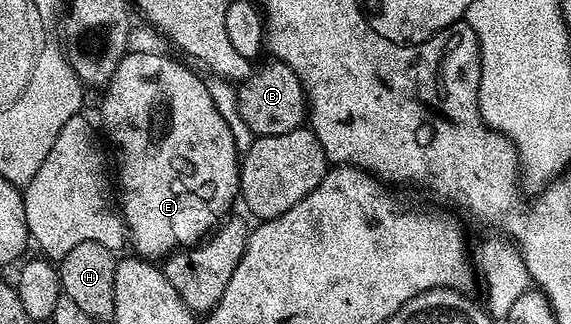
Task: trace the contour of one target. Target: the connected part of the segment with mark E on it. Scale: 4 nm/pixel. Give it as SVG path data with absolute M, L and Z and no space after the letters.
M131 49L123 55L115 64L115 71L105 84L107 92L103 95L103 127L107 130L107 139L115 146L115 159L119 162L119 179L117 175L117 199L121 204L121 214L123 223L127 226L130 246L135 246L140 256L158 257L166 256L174 249L183 249L188 245L195 245L200 242L228 214L227 206L231 202L236 202L239 195L239 165L241 162L240 152L237 150L233 134L229 125L221 113L217 111L217 106L213 105L213 100L208 89L203 84L200 76L195 76L186 62L178 58L170 59L170 54L159 54L157 52L143 52L140 49Z

